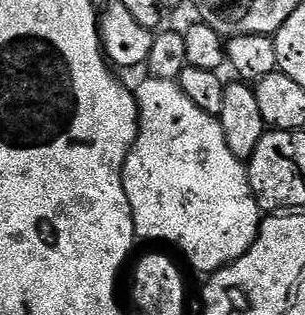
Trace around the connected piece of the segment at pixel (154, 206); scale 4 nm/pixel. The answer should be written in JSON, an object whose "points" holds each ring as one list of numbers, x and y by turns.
{"points":[[151,77,134,96,139,103,139,135,123,169,123,183,133,212,136,239,168,242,191,261,193,269,210,276,245,256,259,235,261,207,251,191,247,167,229,152,218,117,201,112,201,108,185,96,178,81]]}

